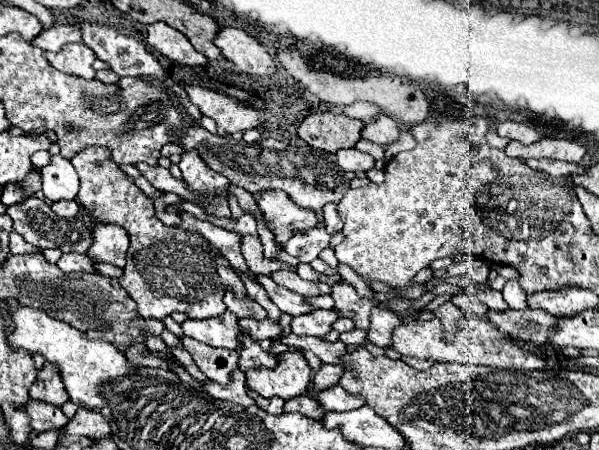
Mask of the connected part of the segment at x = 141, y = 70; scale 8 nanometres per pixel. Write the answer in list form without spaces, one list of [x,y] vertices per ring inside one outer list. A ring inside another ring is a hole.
[[[80,23],[82,41],[96,53],[98,59],[110,63],[110,69],[120,77],[154,77],[164,79],[164,71],[156,57],[136,39],[118,33],[112,27]]]

